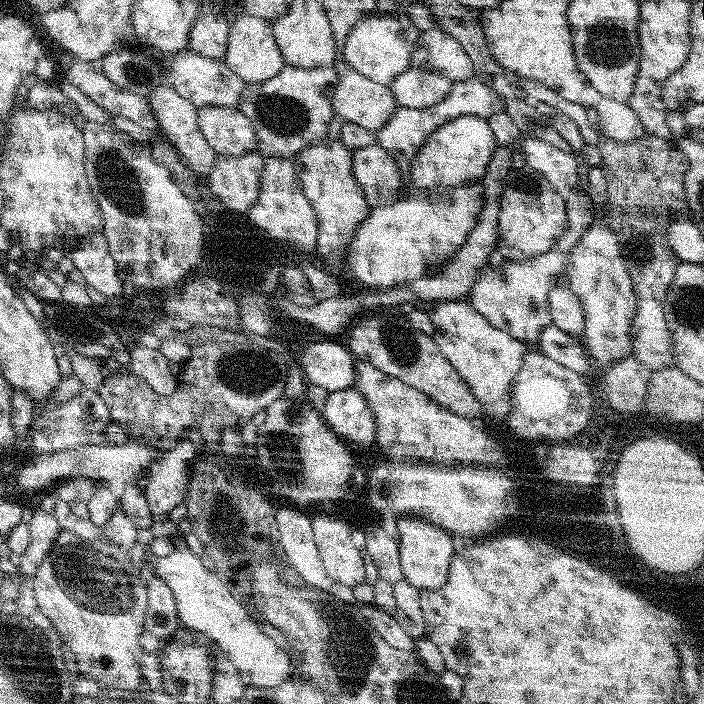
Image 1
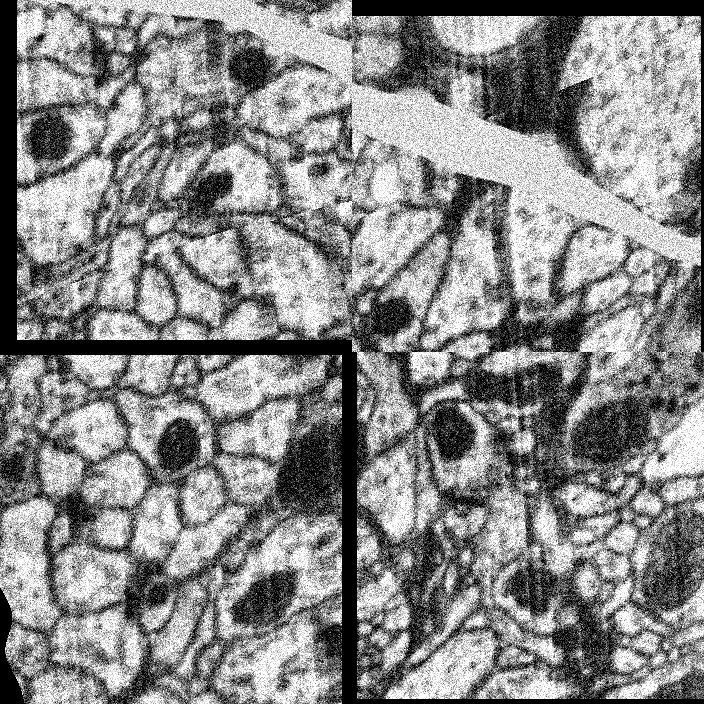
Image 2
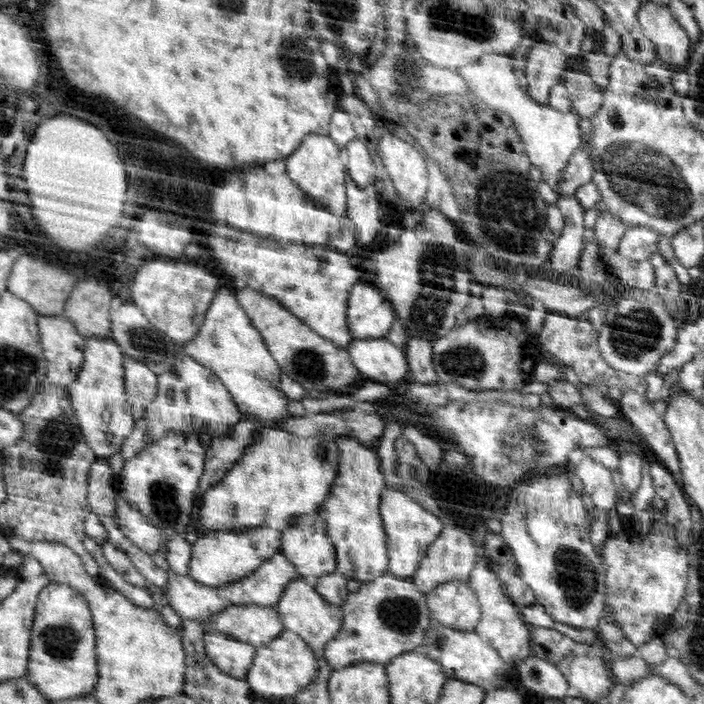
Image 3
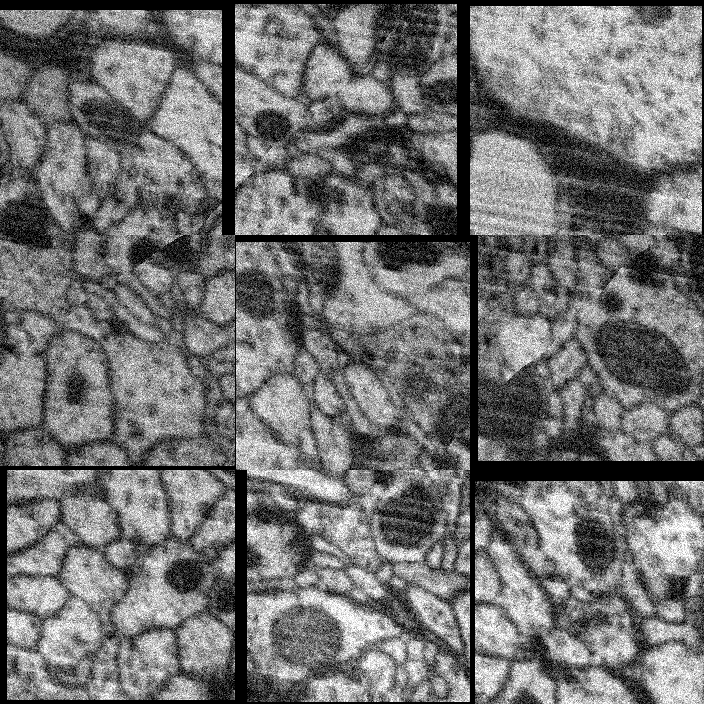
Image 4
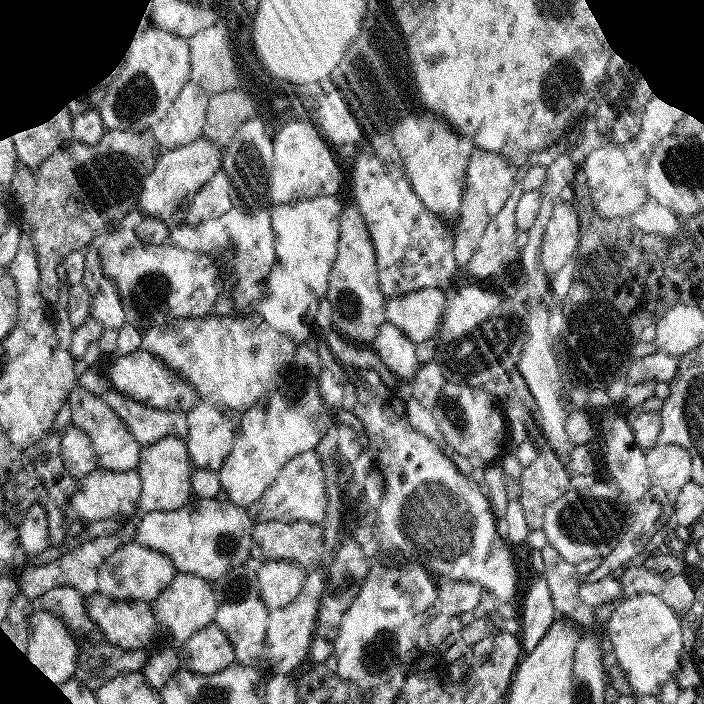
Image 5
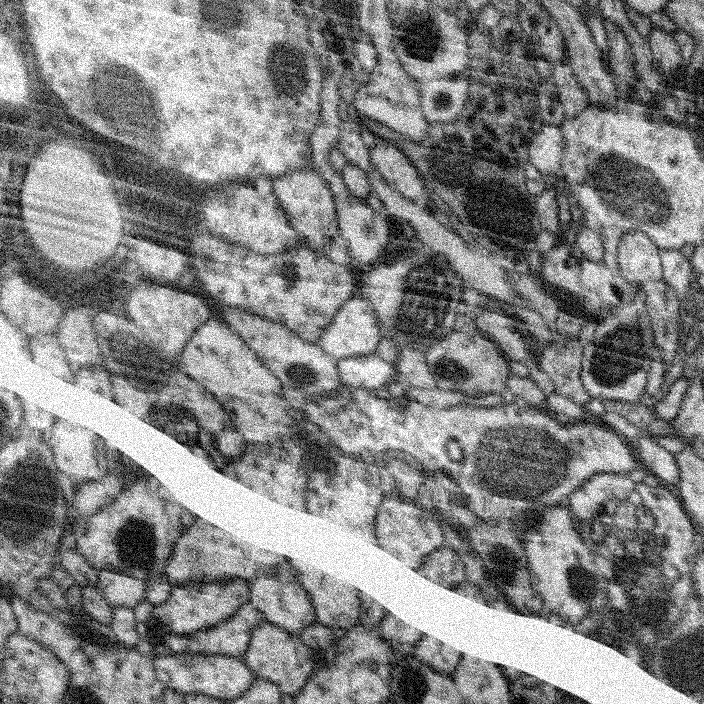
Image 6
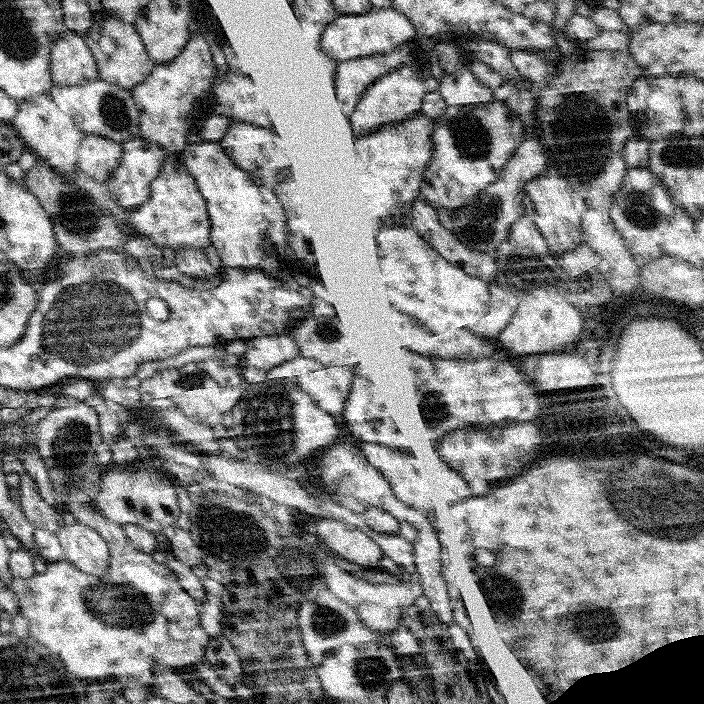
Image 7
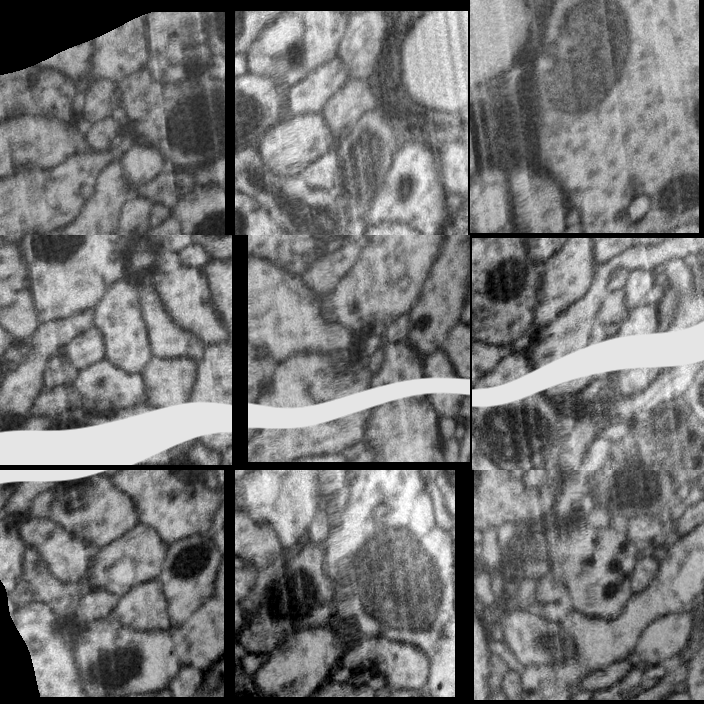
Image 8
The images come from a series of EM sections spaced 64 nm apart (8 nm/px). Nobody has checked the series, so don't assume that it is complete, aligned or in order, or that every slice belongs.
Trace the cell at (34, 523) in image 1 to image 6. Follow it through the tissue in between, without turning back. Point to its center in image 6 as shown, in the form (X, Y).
(678, 272)

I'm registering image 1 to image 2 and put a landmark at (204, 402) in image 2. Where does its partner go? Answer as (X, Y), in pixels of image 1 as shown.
(321, 148)

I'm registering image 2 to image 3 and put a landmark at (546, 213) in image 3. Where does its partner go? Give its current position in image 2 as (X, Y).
(620, 468)

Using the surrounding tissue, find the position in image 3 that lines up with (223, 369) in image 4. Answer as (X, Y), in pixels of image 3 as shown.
(207, 631)

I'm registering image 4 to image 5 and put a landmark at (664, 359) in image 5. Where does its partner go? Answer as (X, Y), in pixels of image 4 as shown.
(561, 353)

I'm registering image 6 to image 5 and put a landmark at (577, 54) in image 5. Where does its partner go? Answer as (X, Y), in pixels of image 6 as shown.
(276, 35)

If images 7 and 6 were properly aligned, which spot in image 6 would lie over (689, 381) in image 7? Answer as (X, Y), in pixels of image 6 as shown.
(49, 207)

